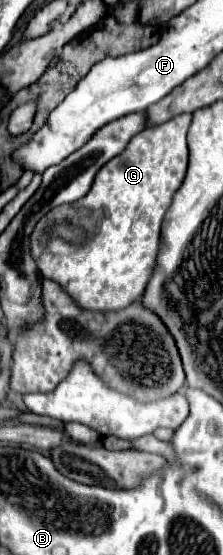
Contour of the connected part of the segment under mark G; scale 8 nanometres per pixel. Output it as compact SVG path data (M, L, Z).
M180 114L164 124L148 126L132 138L122 154L102 166L94 178L94 186L78 202L80 206L96 210L102 218L102 226L94 238L72 254L40 256L40 226L48 226L50 220L44 216L44 220L36 224L34 234L30 236L30 246L42 278L60 282L78 306L102 312L122 310L142 296L158 254L162 218L186 176L186 132L190 122L190 114Z

